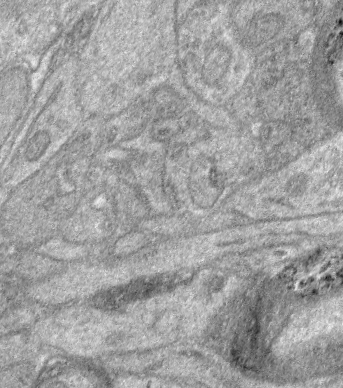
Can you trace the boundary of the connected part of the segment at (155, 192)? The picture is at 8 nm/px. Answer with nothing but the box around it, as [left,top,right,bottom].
[117,119,174,215]

